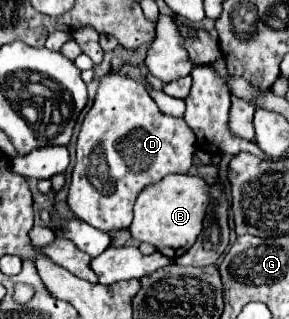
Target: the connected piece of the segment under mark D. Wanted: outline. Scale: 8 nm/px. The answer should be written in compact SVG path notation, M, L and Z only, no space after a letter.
M112 58L110 62L112 72L100 82L94 104L82 122L80 136L76 142L76 166L72 170L72 184L68 190L70 210L80 220L88 222L90 226L102 232L116 232L116 230L128 228L132 224L132 206L140 190L148 184L162 180L166 174L172 174L172 172L186 174L192 166L192 158L196 152L196 140L192 132L188 132L188 126L184 124L184 120L162 114L144 86L116 74L114 70L118 70L122 64L126 64L122 58Z

